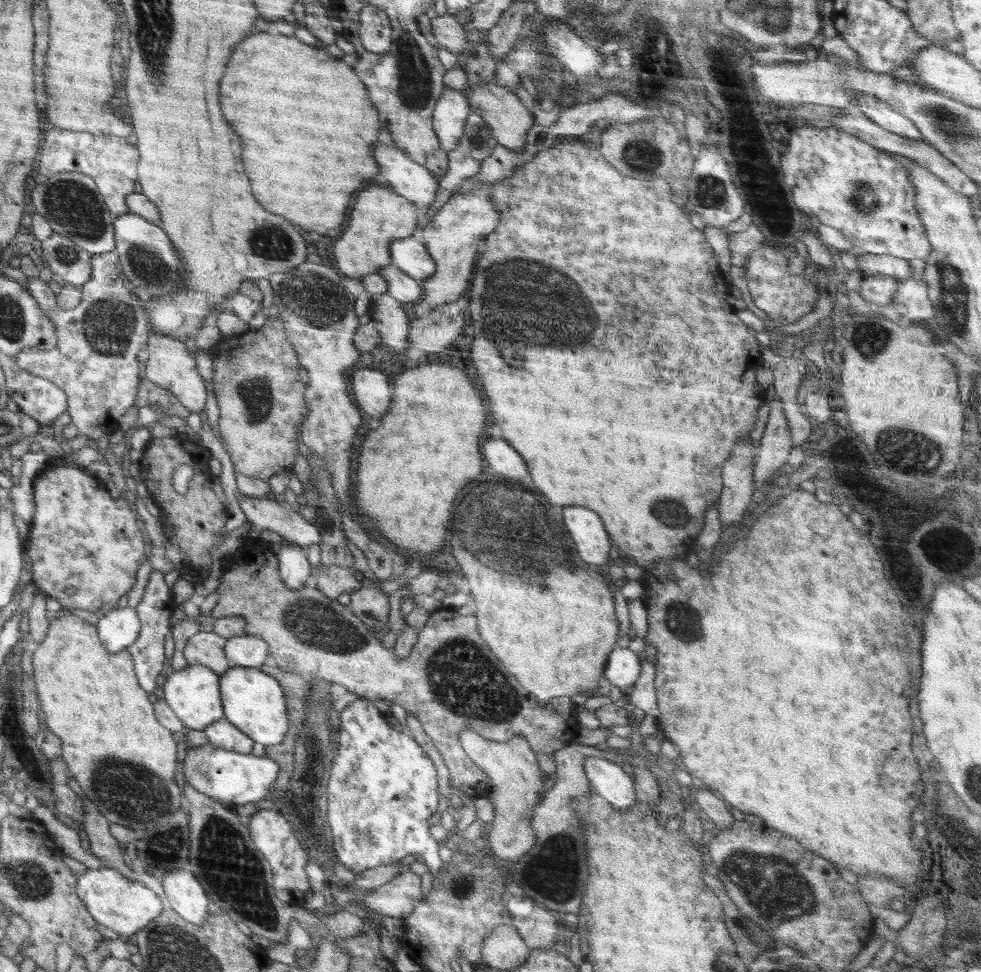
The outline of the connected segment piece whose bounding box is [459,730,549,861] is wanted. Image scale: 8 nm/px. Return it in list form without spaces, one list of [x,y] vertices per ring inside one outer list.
[[[464,730],[460,732],[459,738],[465,754],[489,777],[488,785],[482,790],[489,795],[494,807],[493,823],[496,828],[490,836],[492,852],[496,859],[517,861],[536,842],[531,820],[535,806],[540,803],[543,792],[548,788],[549,778],[540,770],[536,753],[528,741],[520,736],[498,742],[484,739],[472,730]]]

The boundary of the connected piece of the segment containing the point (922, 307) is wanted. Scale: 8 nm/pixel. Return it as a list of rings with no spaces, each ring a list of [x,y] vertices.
[[[917,278],[897,279],[897,281],[898,288],[890,305],[913,323],[917,323],[917,320],[926,322],[928,318],[933,318],[935,308],[929,299],[927,284]]]

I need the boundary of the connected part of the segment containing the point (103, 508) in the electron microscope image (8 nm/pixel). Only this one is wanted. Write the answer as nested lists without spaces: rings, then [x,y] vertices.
[[[51,459],[49,466],[34,480],[34,518],[24,550],[32,562],[33,583],[46,596],[53,597],[65,612],[80,609],[96,613],[103,604],[118,602],[133,587],[138,567],[146,558],[146,544],[136,526],[136,514],[128,504],[114,500],[106,488],[86,476],[76,465]]]

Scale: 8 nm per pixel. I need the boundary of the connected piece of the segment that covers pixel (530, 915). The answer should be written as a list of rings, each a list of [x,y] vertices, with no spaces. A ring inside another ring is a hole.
[[[542,907],[532,911],[510,911],[513,919],[511,924],[517,928],[526,947],[534,949],[553,949],[556,943],[556,930],[558,929],[554,914]],[[512,913],[512,914],[511,914]]]

